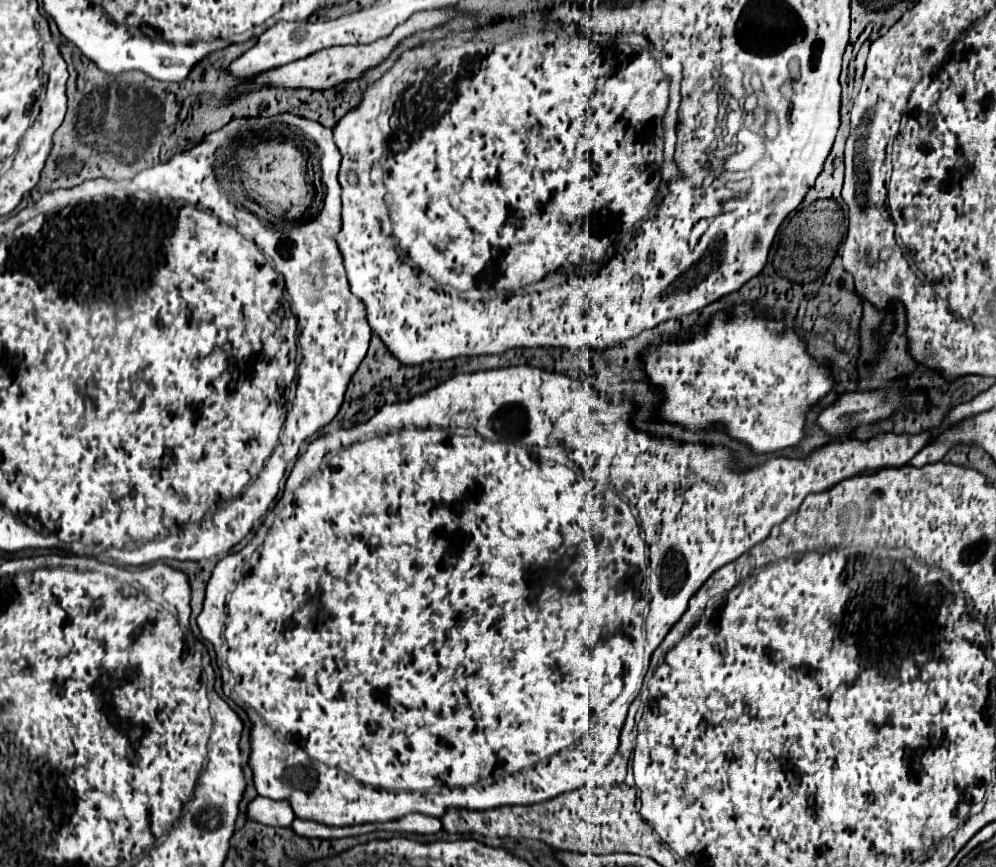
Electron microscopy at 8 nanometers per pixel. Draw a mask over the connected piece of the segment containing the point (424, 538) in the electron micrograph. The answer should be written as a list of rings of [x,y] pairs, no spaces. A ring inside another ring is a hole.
[[[530,366],[458,374],[420,396],[384,406],[364,424],[317,438],[297,458],[286,481],[284,498],[266,516],[262,524],[269,529],[264,536],[266,540],[252,540],[244,550],[228,554],[216,564],[204,602],[212,606],[206,606],[198,616],[202,636],[214,644],[220,658],[224,658],[222,646],[226,644],[226,660],[236,680],[234,690],[254,722],[250,766],[254,770],[254,786],[258,794],[272,800],[288,800],[298,818],[332,826],[354,826],[366,822],[388,822],[412,812],[440,818],[450,806],[490,810],[498,806],[536,804],[584,786],[586,780],[600,772],[618,750],[626,710],[642,688],[642,658],[647,671],[654,650],[686,612],[688,600],[712,576],[712,572],[766,540],[770,530],[788,514],[798,510],[810,492],[822,492],[844,478],[852,478],[864,468],[904,466],[922,450],[928,438],[930,434],[918,434],[918,438],[894,438],[894,434],[882,434],[868,442],[844,438],[814,450],[802,460],[780,456],[768,460],[760,468],[740,472],[730,468],[730,450],[720,446],[706,448],[704,444],[658,440],[644,432],[636,432],[630,428],[628,404],[612,406],[594,396],[594,392],[584,388],[580,382]],[[606,418],[608,430],[602,430],[602,422],[606,422]],[[558,422],[573,422],[570,428],[574,428],[574,444],[556,446],[550,440],[554,424]],[[646,544],[650,558],[646,588],[650,601],[642,595]],[[598,550],[602,552],[602,558],[598,558]],[[646,631],[648,642],[644,646]]]

